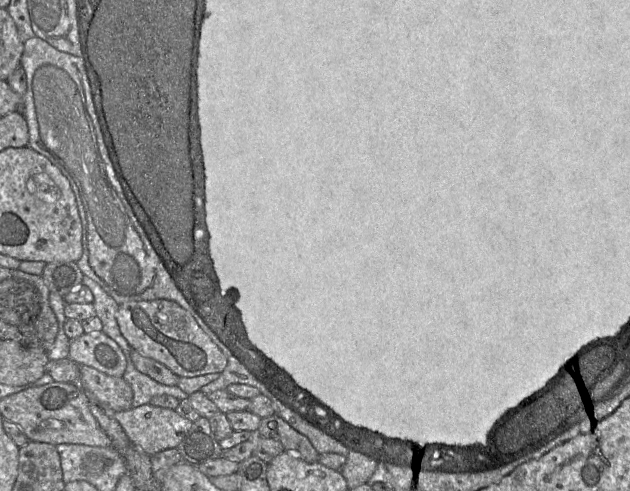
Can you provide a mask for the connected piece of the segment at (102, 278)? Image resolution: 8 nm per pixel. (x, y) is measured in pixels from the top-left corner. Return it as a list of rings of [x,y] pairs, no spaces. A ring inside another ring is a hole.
[[[36,36],[24,43],[21,56],[21,67],[25,71],[27,82],[21,107],[29,133],[27,146],[48,158],[64,176],[71,176],[86,211],[87,237],[82,236],[83,252],[76,262],[77,266],[83,275],[94,280],[119,305],[166,299],[177,303],[192,316],[227,359],[226,367],[218,378],[201,388],[200,391],[204,394],[224,390],[233,384],[254,387],[270,400],[274,414],[307,437],[318,454],[337,453],[346,457],[349,451],[345,447],[302,421],[268,391],[261,389],[261,384],[231,355],[219,339],[213,336],[174,286],[133,214],[116,177],[95,113],[84,60],[84,57],[55,49]]]

